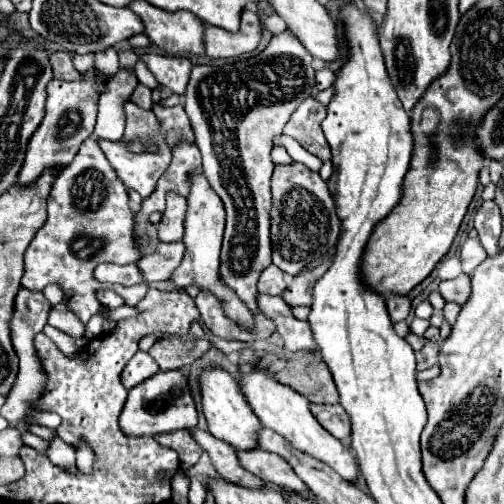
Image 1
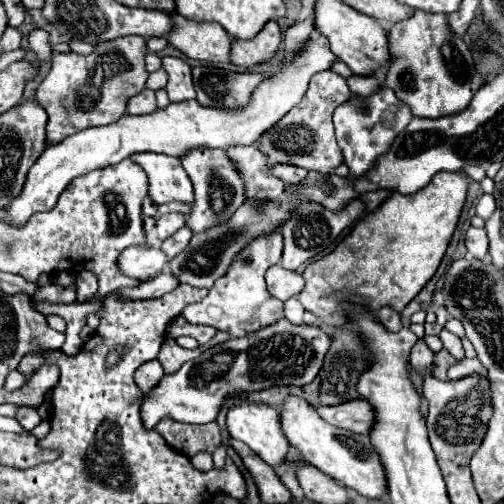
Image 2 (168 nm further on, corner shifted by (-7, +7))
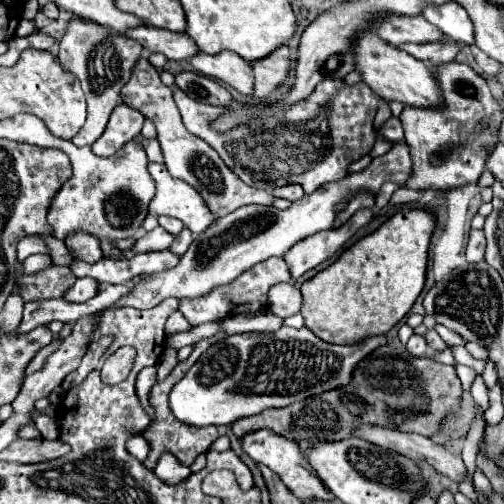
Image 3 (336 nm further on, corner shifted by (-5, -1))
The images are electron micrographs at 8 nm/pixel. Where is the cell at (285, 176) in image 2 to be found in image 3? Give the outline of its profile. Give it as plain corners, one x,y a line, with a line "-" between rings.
289,184
281,188
273,188
273,196
277,198
287,198
287,200
297,200
303,196
303,188
299,184

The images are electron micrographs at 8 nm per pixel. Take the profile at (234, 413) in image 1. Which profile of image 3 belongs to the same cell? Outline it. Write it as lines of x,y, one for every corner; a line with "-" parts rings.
257,430
257,432
249,432
241,438
241,448
257,462
257,464
265,464
269,466
281,480
283,484
299,498
299,500
309,500
309,498
323,498
323,500
331,500
333,494
323,488
321,480
317,478
317,474
313,472
313,468
309,466
307,458
299,454
297,442
293,440
285,440
285,436
277,436
275,432
267,432
267,430

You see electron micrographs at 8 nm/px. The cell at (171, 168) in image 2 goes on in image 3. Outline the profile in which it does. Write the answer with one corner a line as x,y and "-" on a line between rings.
149,162
149,174
157,184
157,194
149,204
149,214
179,218
193,234
201,234
215,222
215,216
209,212
203,198
187,182
169,176
163,164

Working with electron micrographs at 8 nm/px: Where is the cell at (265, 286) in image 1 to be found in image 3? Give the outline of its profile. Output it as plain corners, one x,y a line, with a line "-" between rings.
289,282
289,284
275,284
273,288
269,288
269,310
281,318
293,316
299,312
303,302
303,296
299,292
299,288

